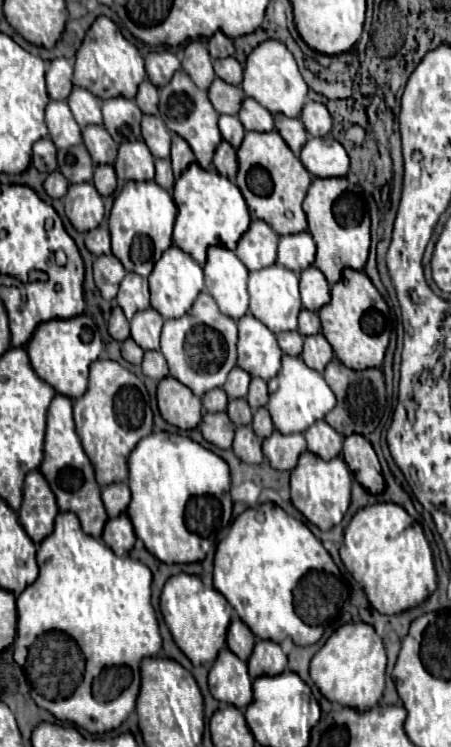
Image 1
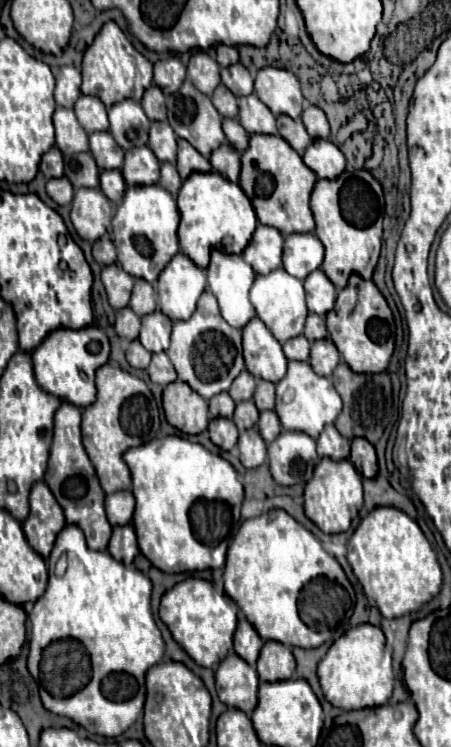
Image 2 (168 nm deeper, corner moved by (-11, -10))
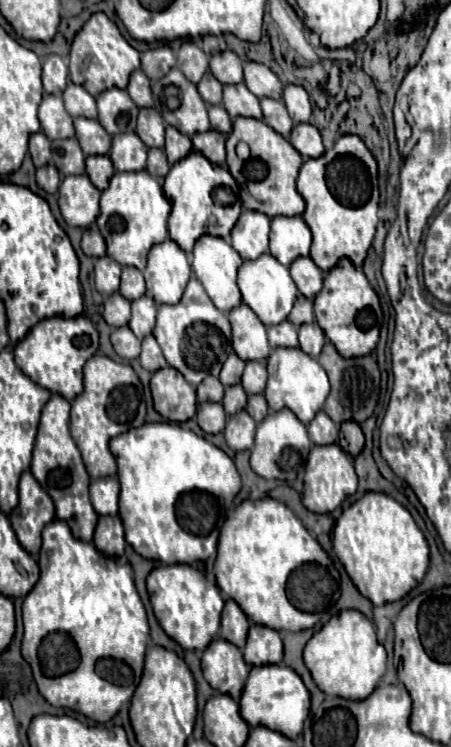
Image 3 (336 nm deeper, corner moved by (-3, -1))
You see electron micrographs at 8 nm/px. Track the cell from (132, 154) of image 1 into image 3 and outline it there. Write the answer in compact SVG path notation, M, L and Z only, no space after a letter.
M120 133L112 137L112 149L108 157L116 171L142 171L146 169L148 147L136 133Z

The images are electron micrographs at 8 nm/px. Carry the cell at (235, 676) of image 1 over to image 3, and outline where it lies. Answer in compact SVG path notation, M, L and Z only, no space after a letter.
M216 637L202 655L202 671L212 689L232 695L238 701L250 667L244 663L242 651L236 645Z

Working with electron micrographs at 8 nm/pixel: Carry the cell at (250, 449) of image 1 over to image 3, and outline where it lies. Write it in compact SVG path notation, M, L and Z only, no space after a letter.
M240 411L232 417L228 417L226 427L224 427L224 439L226 439L228 447L234 451L252 449L254 431L256 431L256 421L246 411Z

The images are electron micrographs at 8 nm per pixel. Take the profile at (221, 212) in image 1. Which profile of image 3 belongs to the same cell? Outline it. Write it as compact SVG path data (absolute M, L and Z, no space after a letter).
M190 151L168 171L164 181L164 195L172 203L172 213L168 217L170 239L174 239L188 257L192 255L192 247L200 235L218 235L228 239L242 211L238 183L232 179L230 171L222 165L210 163L198 151Z

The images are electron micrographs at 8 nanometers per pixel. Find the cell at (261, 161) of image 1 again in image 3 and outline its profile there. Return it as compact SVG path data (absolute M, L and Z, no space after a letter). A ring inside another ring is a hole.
M236 117L232 131L226 139L226 163L240 187L240 199L244 207L264 213L266 217L276 215L302 215L304 213L304 199L296 189L296 177L302 167L302 155L274 129L270 129L266 123L258 119L244 119ZM244 141L250 147L250 157L246 161L240 161L236 155L236 145Z

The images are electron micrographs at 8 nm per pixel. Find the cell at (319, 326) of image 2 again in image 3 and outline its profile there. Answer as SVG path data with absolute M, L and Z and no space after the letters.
M298 295L298 299L294 301L294 307L288 315L288 321L292 321L296 327L300 327L302 323L312 323L314 321L314 309L312 309L312 301L306 299L304 295Z

